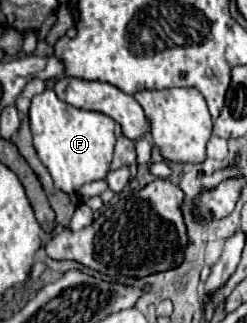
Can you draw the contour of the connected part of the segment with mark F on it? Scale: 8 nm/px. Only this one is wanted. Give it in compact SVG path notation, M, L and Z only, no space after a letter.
M46 88L42 94L32 98L30 104L30 130L34 136L34 148L48 168L54 184L62 192L78 192L80 186L106 178L114 154L116 122L100 112L88 112L74 108L54 94L54 90Z

